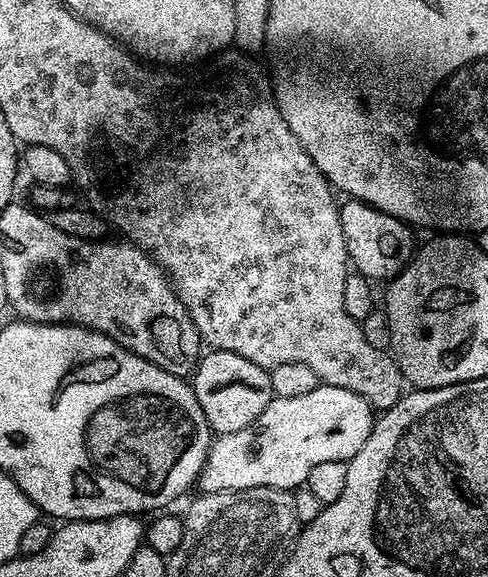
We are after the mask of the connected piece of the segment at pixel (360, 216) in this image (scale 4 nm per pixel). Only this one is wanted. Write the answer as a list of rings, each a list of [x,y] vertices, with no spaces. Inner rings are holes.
[[[345,199],[339,205],[339,223],[343,223],[343,243],[347,247],[350,266],[374,283],[388,282],[397,276],[415,256],[414,230],[362,201]]]

